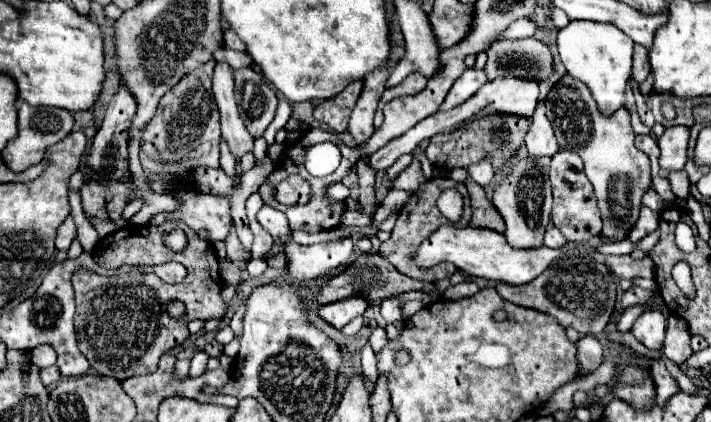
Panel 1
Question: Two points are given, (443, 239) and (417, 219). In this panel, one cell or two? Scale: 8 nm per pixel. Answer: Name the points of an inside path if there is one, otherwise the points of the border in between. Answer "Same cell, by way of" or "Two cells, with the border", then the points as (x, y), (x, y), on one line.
Two cells, with the border (440, 264), (432, 269), (421, 270), (413, 267), (410, 258), (424, 240), (427, 240), (432, 234), (436, 233), (436, 230), (449, 223)

